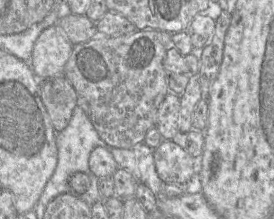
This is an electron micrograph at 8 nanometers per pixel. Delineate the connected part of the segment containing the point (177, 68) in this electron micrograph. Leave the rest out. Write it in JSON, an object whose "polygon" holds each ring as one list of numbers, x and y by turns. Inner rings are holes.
{"polygon":[[171,47,163,65,170,92,181,96,189,80,199,72,199,54,193,49,192,53,182,55,178,49]]}

